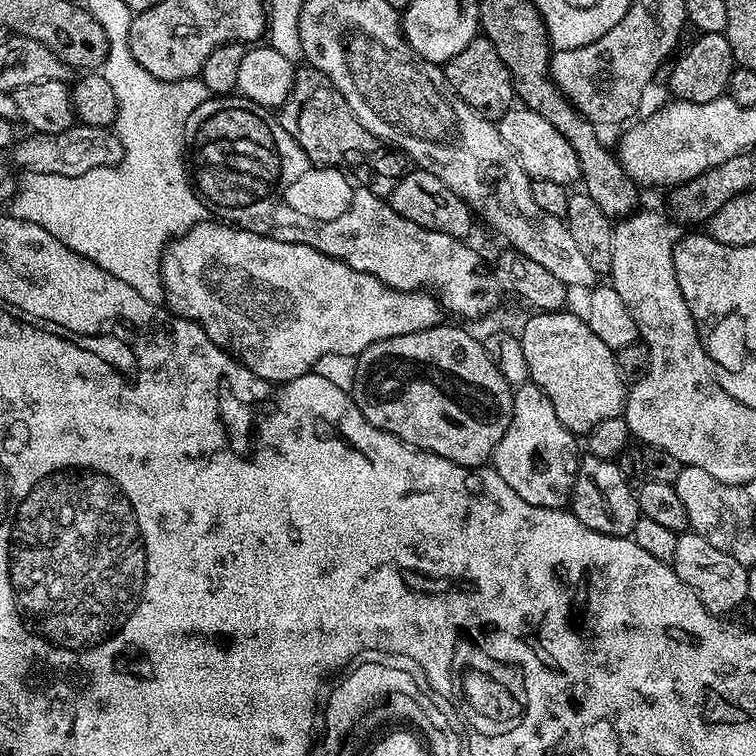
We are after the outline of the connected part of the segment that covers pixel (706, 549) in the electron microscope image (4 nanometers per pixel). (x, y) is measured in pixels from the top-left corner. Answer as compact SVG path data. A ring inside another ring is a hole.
M694 531L681 532L678 535L678 547L674 550L671 563L678 578L698 594L700 606L713 614L732 614L739 603L748 600L748 568L728 552L710 546L706 538Z

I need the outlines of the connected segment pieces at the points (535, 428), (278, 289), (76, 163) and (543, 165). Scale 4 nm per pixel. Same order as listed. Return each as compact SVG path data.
M531 382L521 384L512 393L510 426L506 434L502 434L502 442L498 442L492 451L491 463L494 471L506 482L506 486L510 486L510 490L514 490L514 494L518 494L518 498L526 498L526 502L543 508L564 508L572 499L572 487L582 455L581 449L576 449L576 440L574 433L558 422L558 414L554 414L554 406L543 390Z
M205 222L194 225L189 232L184 232L165 247L164 257L160 260L160 277L164 283L163 303L183 320L193 320L208 335L210 342L214 342L214 346L218 346L235 358L239 364L244 364L254 374L258 374L258 378L271 380L273 384L285 384L287 380L309 375L315 369L318 361L326 358L326 354L346 354L357 357L374 342L402 334L414 334L441 323L442 309L437 297L427 291L399 292L393 288L387 288L385 284L378 282L378 278L354 270L341 260L335 260L305 244L278 242L274 238L266 238L262 234L248 232L245 228L237 228L227 222L212 223L216 224Z
M77 123L58 134L45 132L28 134L25 140L24 137L17 139L10 149L11 163L17 169L25 168L23 171L28 174L37 172L77 176L95 168L111 168L112 165L119 164L122 157L124 157L124 147L115 131L82 123Z
M514 106L505 116L500 117L498 127L502 140L506 146L510 146L510 150L514 150L518 162L522 162L522 170L526 170L532 181L545 180L572 186L572 183L580 180L578 154L574 146L570 146L560 131L546 118L542 118L542 114L523 106Z

